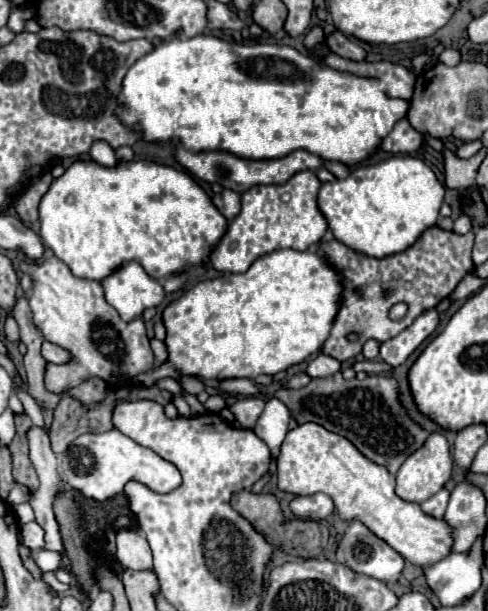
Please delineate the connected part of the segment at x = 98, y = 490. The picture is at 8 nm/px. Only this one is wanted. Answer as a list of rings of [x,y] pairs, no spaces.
[[[117,428],[101,434],[83,434],[73,440],[69,448],[61,454],[61,468],[67,484],[93,500],[107,500],[119,494],[129,478],[147,484],[155,492],[171,492],[181,484],[181,474],[171,462],[159,458],[149,448],[139,446]]]

